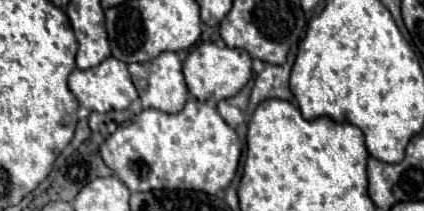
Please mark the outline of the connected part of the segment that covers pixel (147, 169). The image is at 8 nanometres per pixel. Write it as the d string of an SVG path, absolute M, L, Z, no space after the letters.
M189 97L185 107L173 115L159 109L143 109L109 135L99 147L99 153L129 191L197 189L215 195L227 189L235 177L241 141L215 107Z

